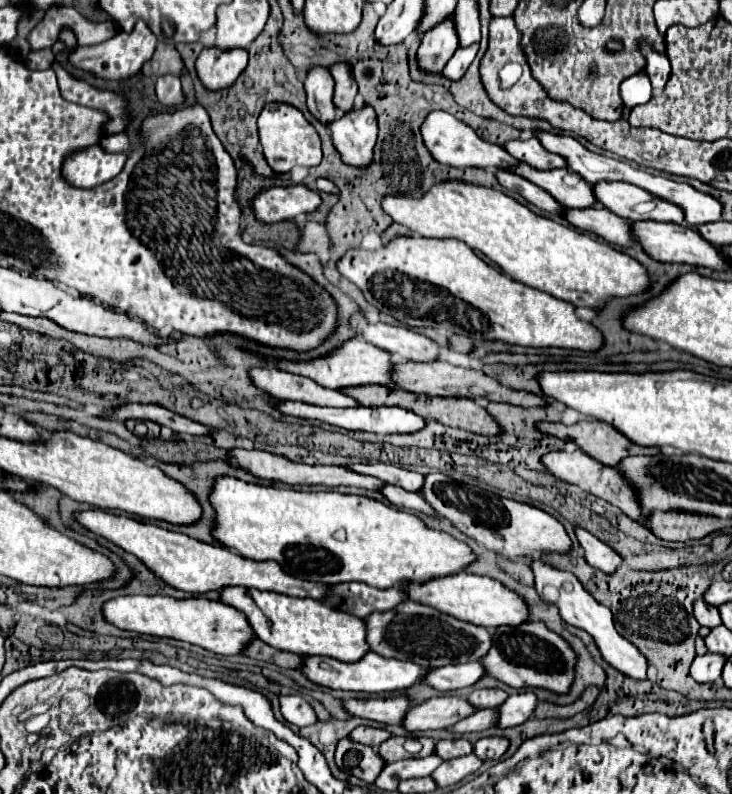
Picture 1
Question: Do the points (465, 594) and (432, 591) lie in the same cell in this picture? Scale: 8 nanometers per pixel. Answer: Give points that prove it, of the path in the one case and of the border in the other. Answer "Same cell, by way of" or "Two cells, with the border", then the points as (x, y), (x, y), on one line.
Same cell, by way of (449, 597)

